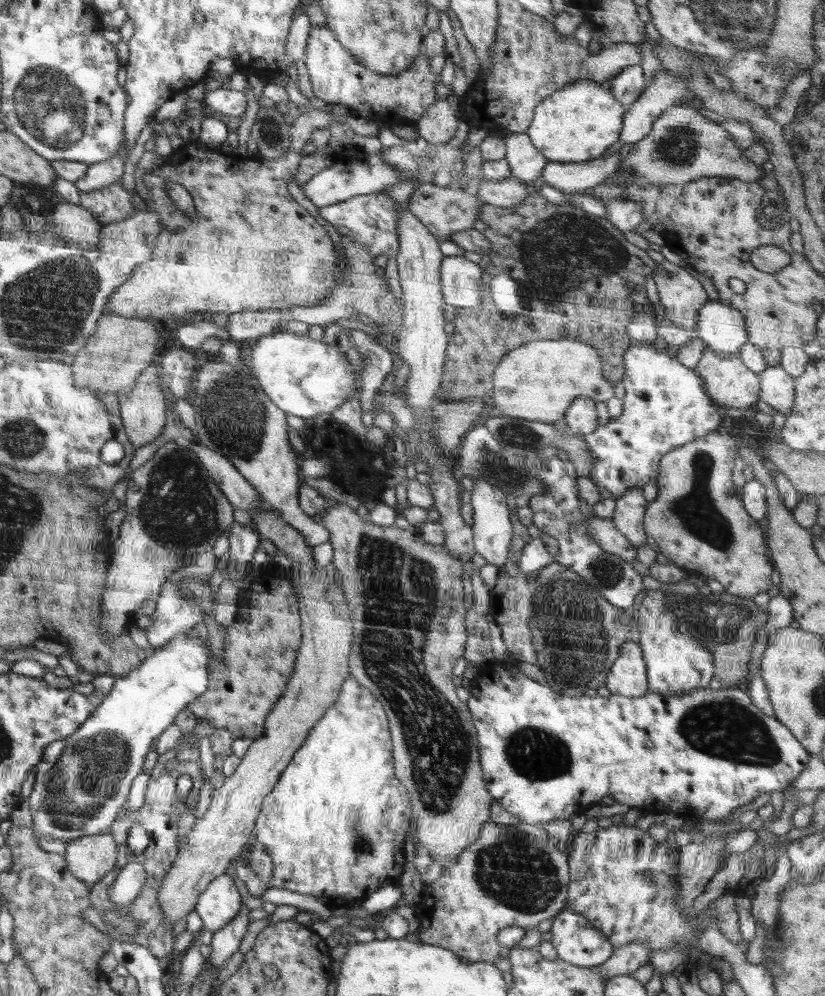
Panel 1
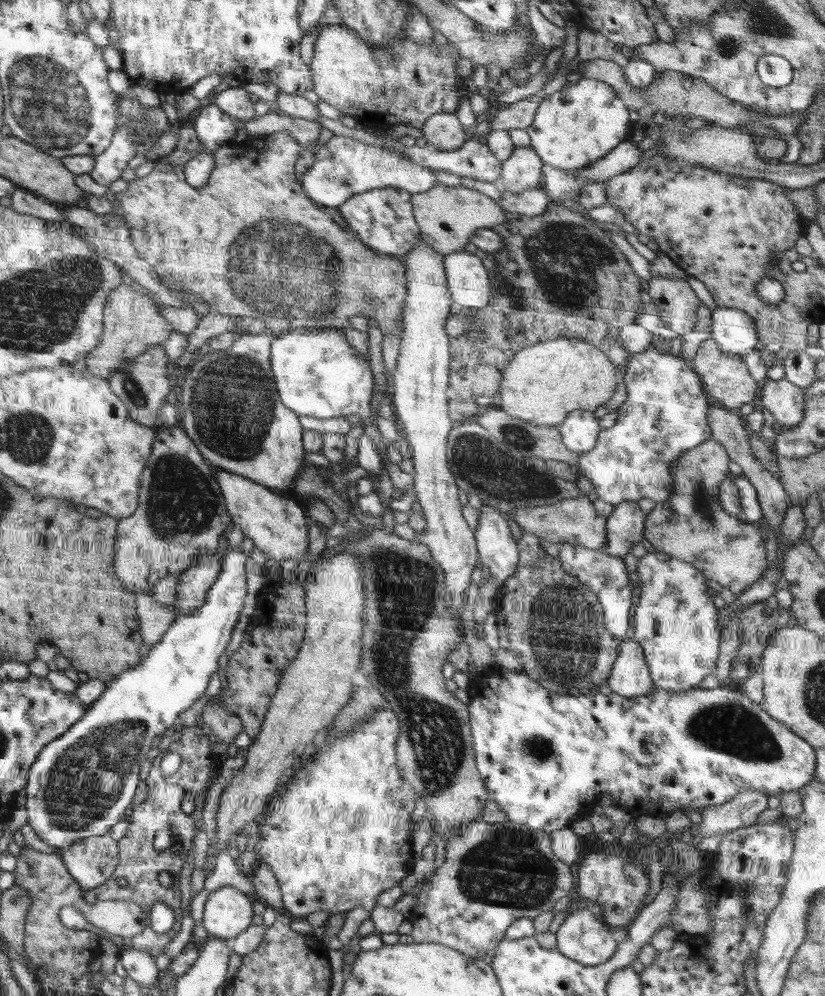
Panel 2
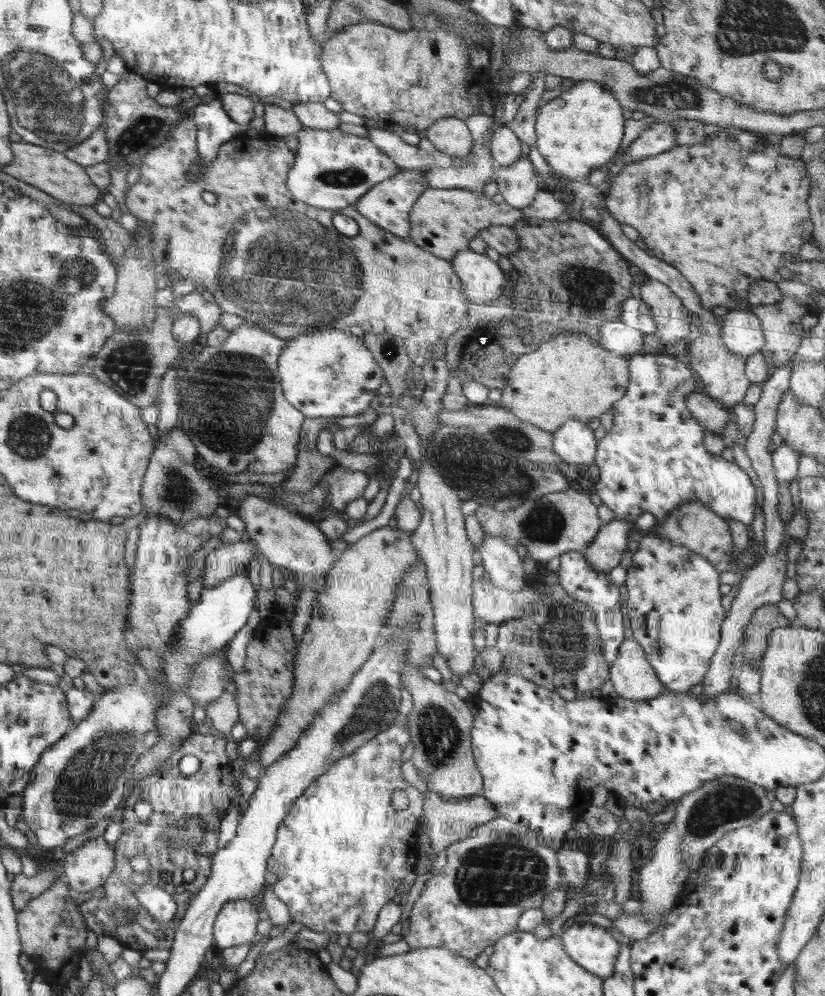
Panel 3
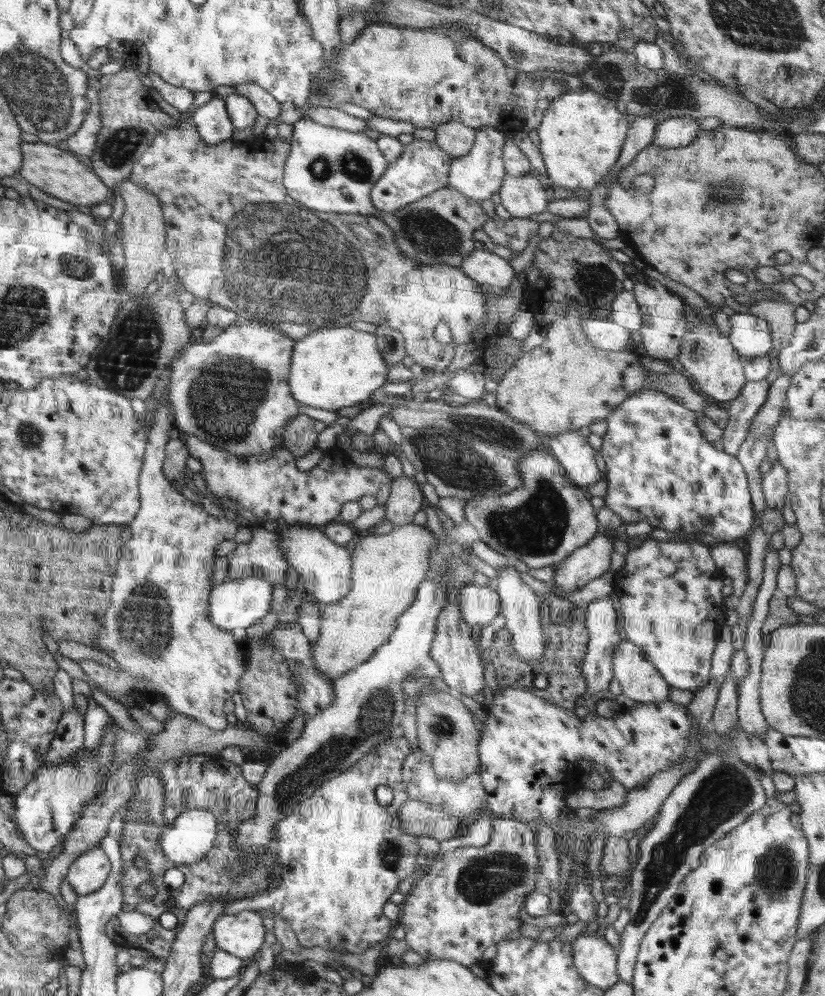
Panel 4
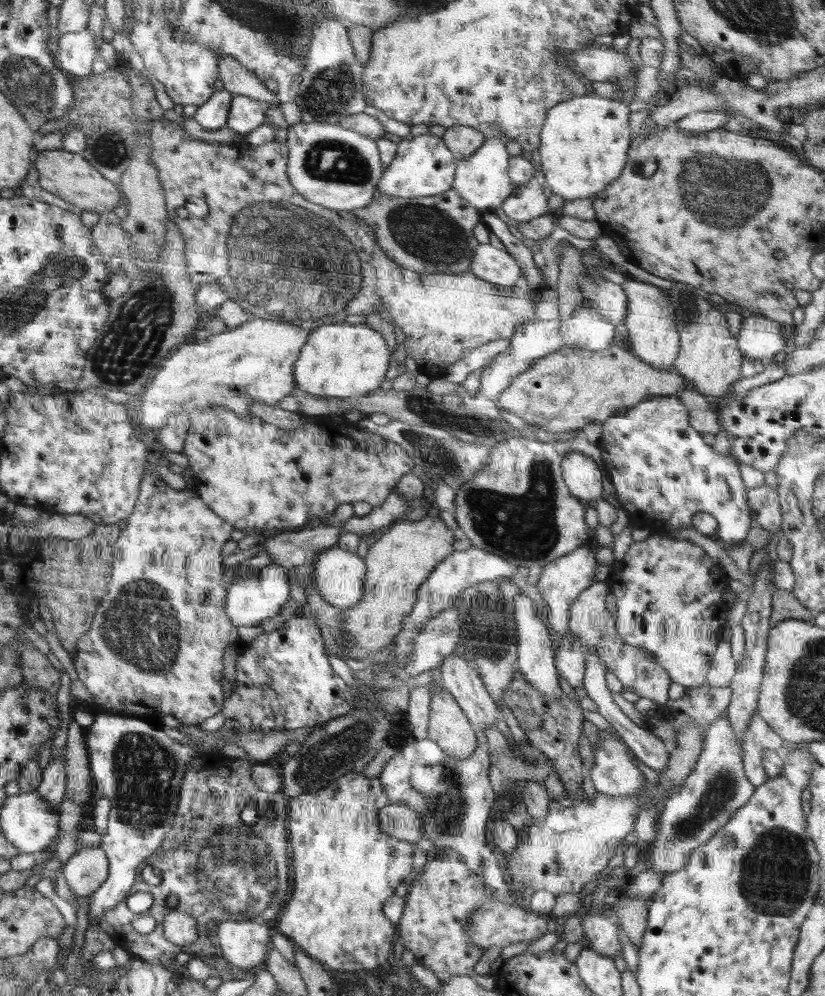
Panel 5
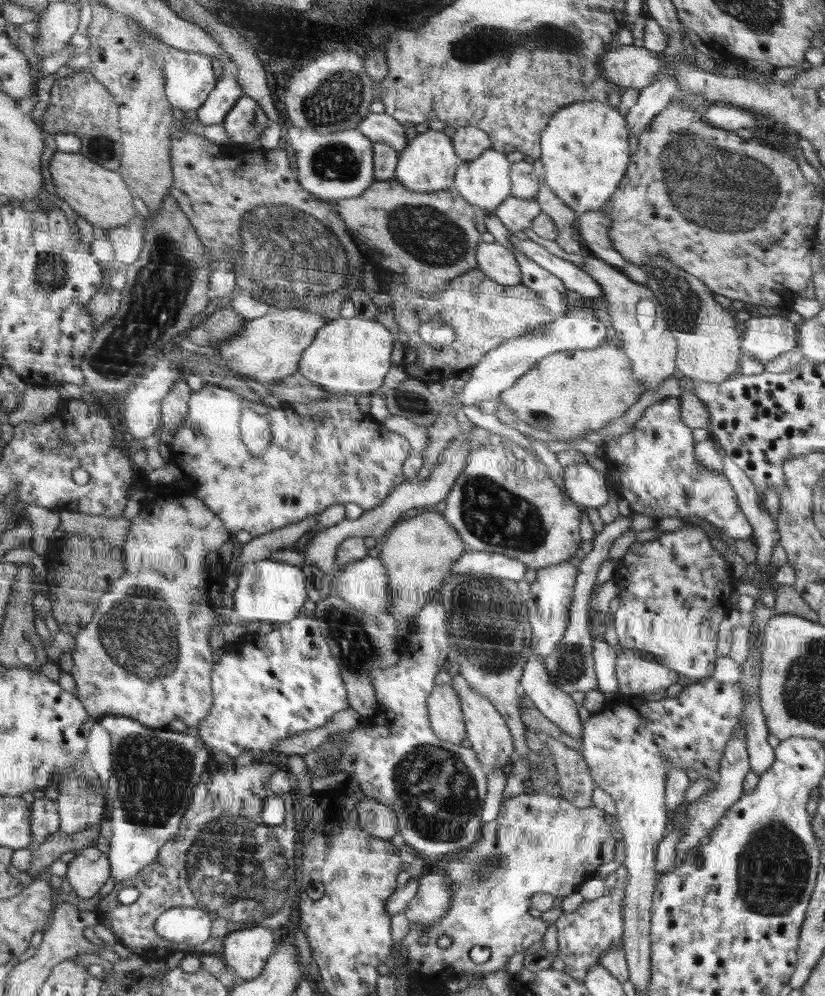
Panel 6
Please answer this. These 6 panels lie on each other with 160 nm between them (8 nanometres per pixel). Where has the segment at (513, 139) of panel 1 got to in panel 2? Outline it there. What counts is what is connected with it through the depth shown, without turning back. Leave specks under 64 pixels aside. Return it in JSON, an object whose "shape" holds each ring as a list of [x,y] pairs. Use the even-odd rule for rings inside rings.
{"shape":[[[515,147],[512,154],[502,163],[499,188],[511,193],[542,185],[542,159],[529,147]]]}

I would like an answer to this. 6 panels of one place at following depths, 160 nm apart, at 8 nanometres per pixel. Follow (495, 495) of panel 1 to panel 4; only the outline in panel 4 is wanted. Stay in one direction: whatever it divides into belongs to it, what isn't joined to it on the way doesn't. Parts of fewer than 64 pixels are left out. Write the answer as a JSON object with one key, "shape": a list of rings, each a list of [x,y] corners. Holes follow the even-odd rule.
{"shape":[[[513,565],[497,571],[498,576],[495,579],[498,582],[496,592],[500,595],[500,612],[506,619],[505,627],[511,632],[513,647],[521,659],[542,662],[543,650],[547,643],[541,625],[542,602],[534,589],[522,580],[521,574]]]}

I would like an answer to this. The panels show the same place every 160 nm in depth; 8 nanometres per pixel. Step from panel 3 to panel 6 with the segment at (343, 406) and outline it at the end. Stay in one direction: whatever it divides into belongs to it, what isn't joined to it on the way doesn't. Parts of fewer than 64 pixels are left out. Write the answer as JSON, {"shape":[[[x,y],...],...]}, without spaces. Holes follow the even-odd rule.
{"shape":[[[357,317],[328,321],[314,337],[313,344],[305,350],[297,372],[332,394],[374,394],[390,370],[394,337],[376,321],[364,321]]]}

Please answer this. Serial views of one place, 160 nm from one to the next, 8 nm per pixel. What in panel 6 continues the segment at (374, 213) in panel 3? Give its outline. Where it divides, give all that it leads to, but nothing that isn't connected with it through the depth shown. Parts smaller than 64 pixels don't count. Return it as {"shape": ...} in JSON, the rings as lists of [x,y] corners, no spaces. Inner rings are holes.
{"shape":[[[430,129],[424,133],[418,133],[410,140],[406,148],[399,152],[393,178],[414,192],[446,191],[452,188],[459,163],[460,160],[456,156],[450,137],[444,131]]]}

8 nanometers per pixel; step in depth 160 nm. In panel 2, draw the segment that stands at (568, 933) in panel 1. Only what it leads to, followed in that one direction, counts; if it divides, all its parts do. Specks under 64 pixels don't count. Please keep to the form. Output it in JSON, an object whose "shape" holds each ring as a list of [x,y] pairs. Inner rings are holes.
{"shape":[[[586,907],[572,911],[555,933],[556,949],[586,966],[606,962],[617,949],[619,937]]]}

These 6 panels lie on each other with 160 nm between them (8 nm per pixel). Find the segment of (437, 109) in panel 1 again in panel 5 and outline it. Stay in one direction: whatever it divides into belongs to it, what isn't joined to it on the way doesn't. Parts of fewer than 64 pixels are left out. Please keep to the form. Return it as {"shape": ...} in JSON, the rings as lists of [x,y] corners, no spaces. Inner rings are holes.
{"shape":[[[456,125],[447,128],[441,136],[448,150],[460,160],[468,158],[478,150],[485,141],[485,136],[475,128],[466,125]]]}

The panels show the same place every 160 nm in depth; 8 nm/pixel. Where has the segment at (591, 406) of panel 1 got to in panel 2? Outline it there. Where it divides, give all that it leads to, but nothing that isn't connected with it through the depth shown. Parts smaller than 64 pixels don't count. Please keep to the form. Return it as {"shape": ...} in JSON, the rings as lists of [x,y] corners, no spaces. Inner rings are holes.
{"shape":[[[573,410],[556,427],[566,448],[581,454],[588,452],[596,444],[601,431],[598,421],[599,418],[593,412]]]}

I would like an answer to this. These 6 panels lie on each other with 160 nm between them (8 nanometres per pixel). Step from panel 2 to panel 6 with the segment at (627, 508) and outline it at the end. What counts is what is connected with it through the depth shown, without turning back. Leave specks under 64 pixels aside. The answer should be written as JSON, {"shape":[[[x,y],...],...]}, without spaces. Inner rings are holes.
{"shape":[[[578,559],[562,561],[558,564],[537,570],[537,577],[532,584],[525,603],[528,607],[527,620],[531,626],[533,643],[530,652],[539,657],[546,657],[556,652],[569,623],[570,605],[573,601],[577,577]]]}

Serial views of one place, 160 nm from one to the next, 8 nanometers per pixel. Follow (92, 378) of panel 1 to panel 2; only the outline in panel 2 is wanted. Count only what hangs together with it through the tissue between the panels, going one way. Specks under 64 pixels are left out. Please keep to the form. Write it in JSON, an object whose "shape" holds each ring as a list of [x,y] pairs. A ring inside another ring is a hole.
{"shape":[[[122,285],[109,294],[104,311],[104,332],[99,345],[86,356],[86,371],[94,377],[108,381],[110,375],[137,360],[150,346],[163,344],[169,340],[172,326],[160,314],[154,302],[150,302],[142,292]]]}

